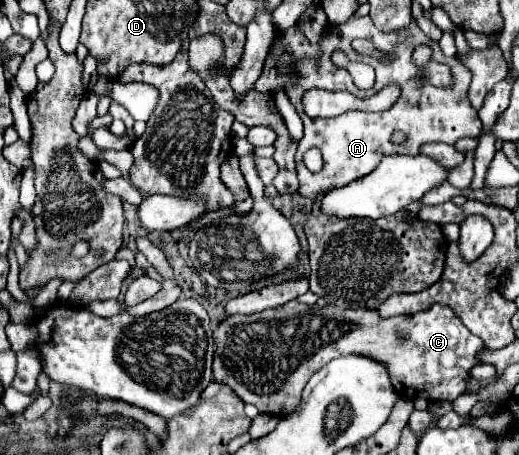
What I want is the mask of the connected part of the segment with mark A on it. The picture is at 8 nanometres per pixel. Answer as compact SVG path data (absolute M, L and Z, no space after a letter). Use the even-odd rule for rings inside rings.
M351 16L343 26L339 26L339 30L331 30L327 26L327 30L323 34L323 40L321 40L321 50L323 50L323 56L319 60L319 66L315 66L313 60L301 60L301 64L299 62L295 64L295 70L301 72L301 80L285 90L289 100L291 100L291 104L295 106L297 114L301 116L301 120L305 124L305 136L301 138L297 154L295 154L295 164L297 164L297 174L299 174L299 192L305 198L313 200L323 190L329 190L333 186L347 186L349 182L353 182L357 178L363 178L365 174L375 170L375 166L379 164L381 156L387 156L387 154L419 154L419 146L421 144L427 144L427 142L453 144L453 142L457 142L459 138L465 138L465 136L475 138L481 132L481 128L483 128L483 124L481 124L481 120L479 120L477 112L473 110L473 106L469 102L469 96L467 96L469 82L471 82L469 70L465 70L465 66L459 62L459 58L443 56L439 44L433 42L431 38L427 38L417 28L415 22L411 22L409 28L403 30L403 32L385 34L385 32L381 32L381 30L377 30L373 26L369 16L365 16L365 18ZM353 38L371 40L378 51L392 55L394 61L391 65L383 65L379 64L377 59L373 60L369 56L357 54L353 50L353 46L351 46ZM417 44L431 46L433 60L437 60L441 64L447 64L451 68L451 84L447 88L433 88L431 84L423 84L423 88L417 88L419 70L415 68L412 59L412 53ZM333 50L343 50L349 56L349 60L353 60L353 62L371 64L375 68L375 76L377 76L375 78L375 86L371 90L359 90L353 84L351 74L345 68L333 64L333 60L331 60ZM385 86L399 86L401 88L401 96L397 98L397 102L389 110L383 110L383 112L359 112L359 110L353 110L353 112L345 112L345 114L335 116L335 118L309 118L303 112L303 106L301 106L301 96L309 88L347 90L347 92L351 92L357 98L371 98L373 94L377 94ZM395 130L401 130L401 132L407 134L407 140L403 144L399 144L399 146L393 144L393 140L391 140ZM313 146L321 148L323 160L325 160L323 170L319 174L311 174L305 168L305 164L303 164L305 150L309 150Z

